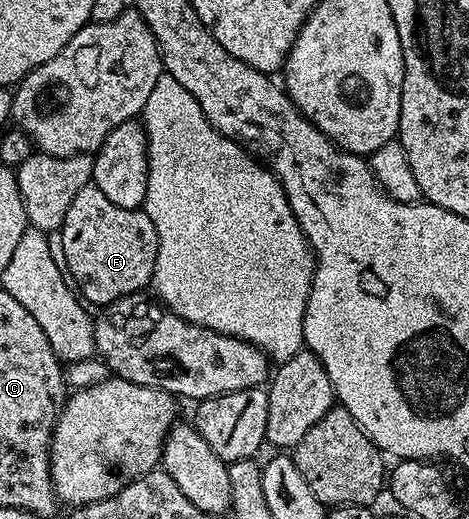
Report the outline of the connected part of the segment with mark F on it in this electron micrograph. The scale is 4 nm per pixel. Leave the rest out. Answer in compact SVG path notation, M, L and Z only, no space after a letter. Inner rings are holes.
M85 184L78 191L76 198L72 198L72 206L68 206L68 214L64 214L64 222L60 229L60 237L62 236L62 254L60 250L60 260L64 265L65 271L68 273L69 279L72 281L73 287L80 293L81 299L87 305L102 304L101 306L109 306L114 301L119 300L121 296L132 296L143 291L142 287L149 285L154 279L154 271L156 270L156 258L158 257L158 235L156 234L156 226L152 226L152 218L148 218L148 214L144 210L136 208L125 208L124 206L116 206L116 202L108 202L108 197L102 193L93 184Z

